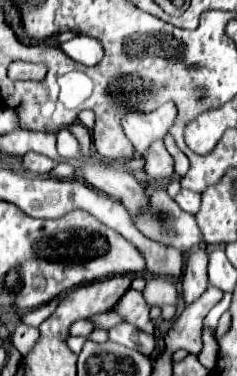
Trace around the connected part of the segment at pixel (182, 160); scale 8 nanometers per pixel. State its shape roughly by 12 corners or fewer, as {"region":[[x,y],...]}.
{"region":[[170,135],[164,137],[168,153],[174,157],[176,173],[188,171],[188,157],[176,147]]}

